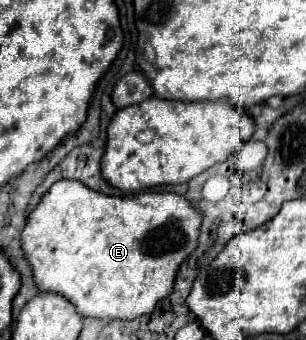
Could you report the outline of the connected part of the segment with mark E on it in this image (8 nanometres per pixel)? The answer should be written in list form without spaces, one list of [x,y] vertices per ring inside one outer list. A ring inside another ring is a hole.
[[[64,179],[54,183],[38,207],[28,215],[22,231],[22,249],[32,265],[34,281],[40,291],[60,293],[74,303],[82,317],[136,319],[150,313],[160,299],[172,293],[172,283],[182,261],[198,247],[202,213],[178,193],[140,193],[140,195],[104,195]]]

